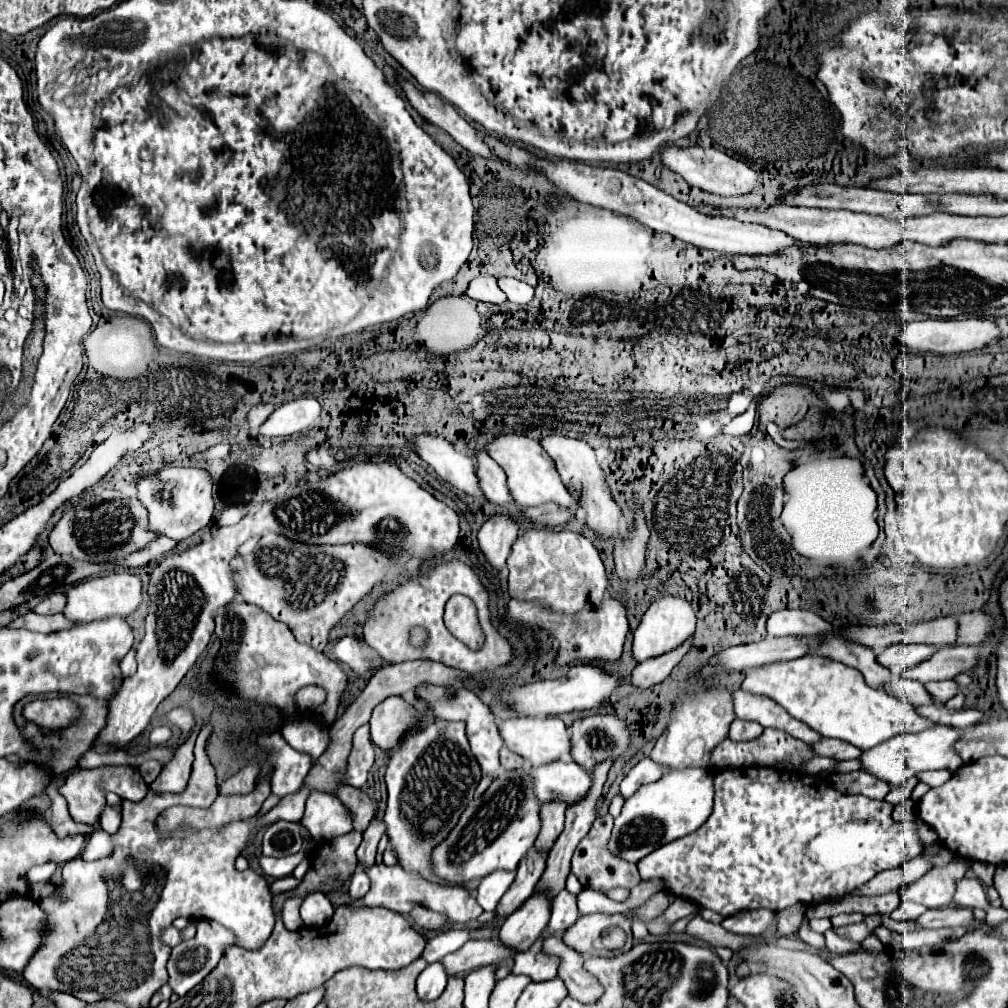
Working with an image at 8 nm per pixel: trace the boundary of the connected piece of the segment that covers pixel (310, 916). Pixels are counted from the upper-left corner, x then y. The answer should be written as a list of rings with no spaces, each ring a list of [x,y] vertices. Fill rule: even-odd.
[[[315,892],[303,899],[303,909],[299,913],[305,925],[325,925],[333,917],[333,907],[326,894]]]

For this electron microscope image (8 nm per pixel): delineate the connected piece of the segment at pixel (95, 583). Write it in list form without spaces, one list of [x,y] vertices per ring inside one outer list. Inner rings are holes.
[[[109,573],[103,577],[93,577],[71,585],[65,593],[67,603],[63,615],[73,623],[89,623],[95,619],[103,619],[109,615],[131,615],[141,603],[141,579],[131,573]]]

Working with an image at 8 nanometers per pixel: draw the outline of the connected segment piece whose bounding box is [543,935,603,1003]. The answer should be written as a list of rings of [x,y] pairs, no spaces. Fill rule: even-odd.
[[[557,935],[547,937],[543,943],[543,949],[549,955],[557,955],[561,959],[559,977],[565,981],[569,995],[573,999],[577,999],[579,1003],[597,1003],[599,1001],[599,997],[603,995],[603,985],[599,981],[595,981],[595,977],[591,973],[585,971],[581,953],[571,951],[571,947],[567,947],[563,943],[563,939]]]

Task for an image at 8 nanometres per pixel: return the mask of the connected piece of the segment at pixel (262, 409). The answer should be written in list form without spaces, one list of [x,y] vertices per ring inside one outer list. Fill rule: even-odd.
[[[259,403],[259,405],[251,407],[249,413],[247,413],[247,423],[249,423],[249,427],[251,427],[251,429],[257,429],[273,411],[275,411],[275,405],[271,405],[271,403]]]

